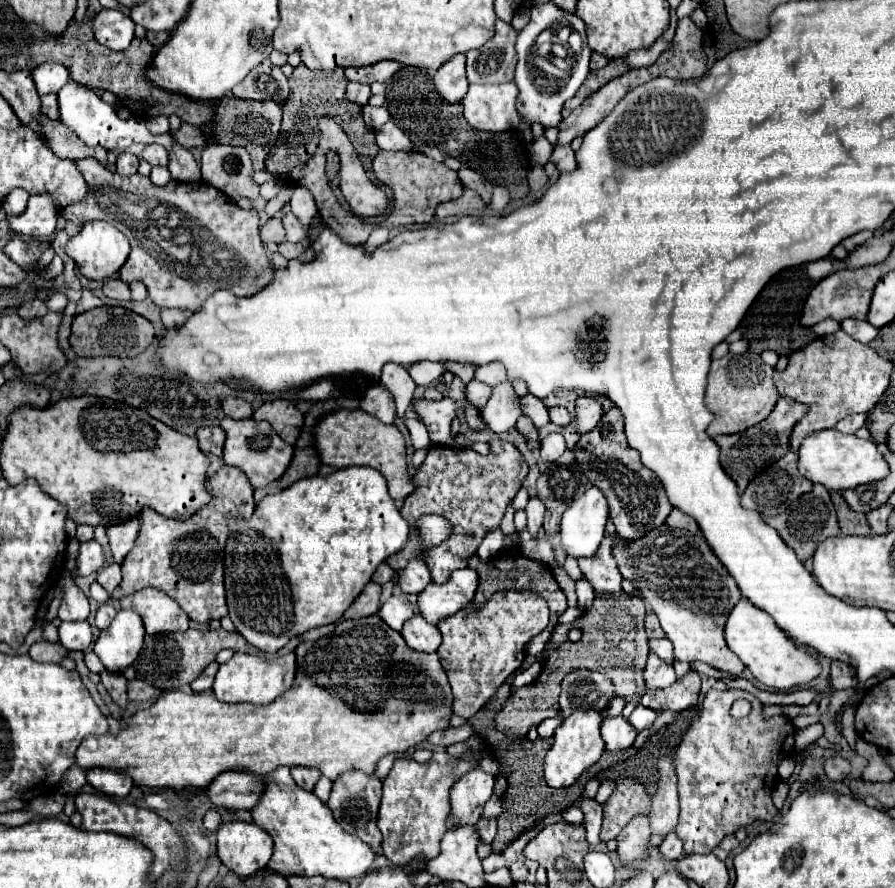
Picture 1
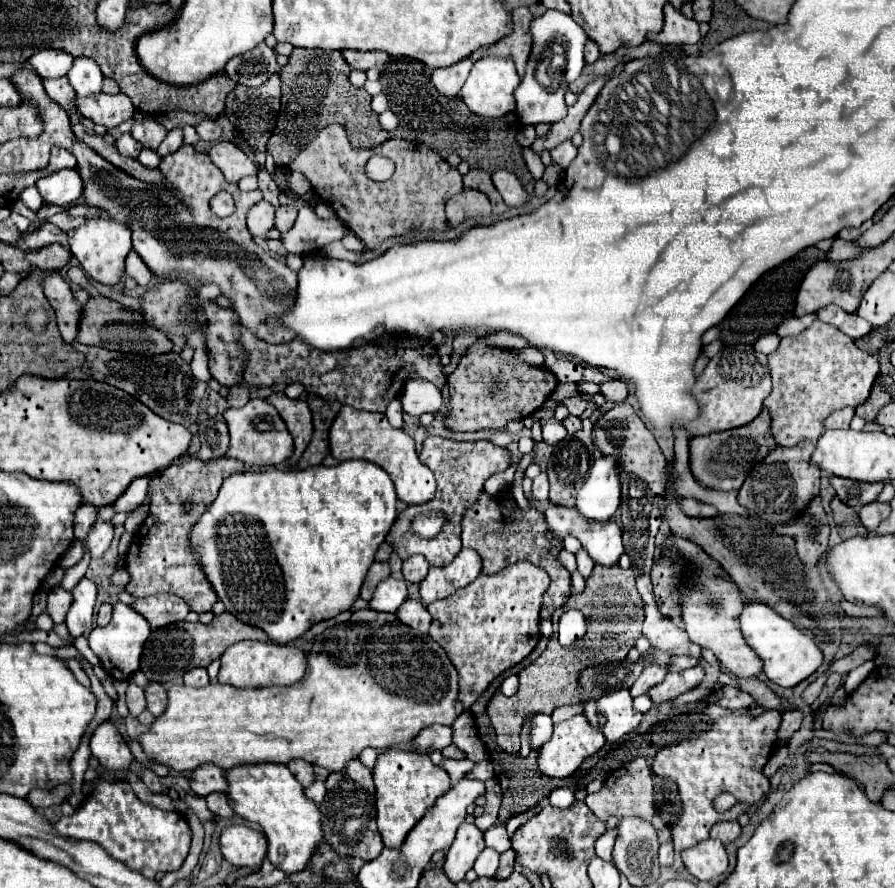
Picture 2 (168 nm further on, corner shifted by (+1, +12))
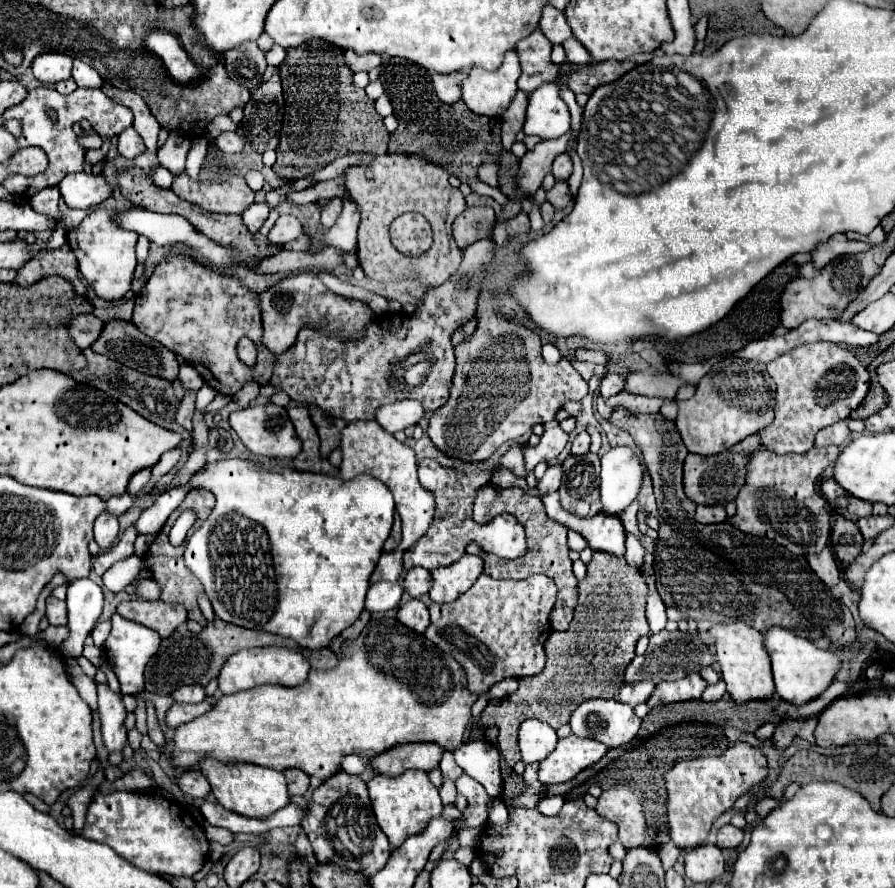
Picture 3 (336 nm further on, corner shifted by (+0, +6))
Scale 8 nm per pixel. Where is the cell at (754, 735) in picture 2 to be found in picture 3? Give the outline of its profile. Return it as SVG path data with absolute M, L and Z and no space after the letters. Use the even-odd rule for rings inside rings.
M736 742L722 756L696 758L676 762L666 772L666 788L668 788L668 806L666 806L666 826L670 838L680 848L692 848L704 844L712 822L724 812L732 810L734 802L746 794L752 786L762 782L768 774L766 758L758 748L750 744Z

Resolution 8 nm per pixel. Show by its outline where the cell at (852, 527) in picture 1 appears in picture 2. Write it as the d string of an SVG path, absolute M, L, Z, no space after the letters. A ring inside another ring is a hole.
M837 496L831 500L831 510L833 510L833 518L843 540L855 534L861 534L861 536L869 534L869 530L865 530L865 526L861 524L859 514L853 508L849 508L845 502L841 502Z

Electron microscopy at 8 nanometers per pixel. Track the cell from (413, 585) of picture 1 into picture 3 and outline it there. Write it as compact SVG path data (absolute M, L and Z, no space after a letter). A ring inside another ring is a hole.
M412 568L404 578L404 588L412 598L420 598L430 592L432 576L426 568Z

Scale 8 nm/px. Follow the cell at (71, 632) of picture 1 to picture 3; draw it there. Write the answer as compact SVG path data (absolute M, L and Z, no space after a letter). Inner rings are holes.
M90 578L74 580L68 584L66 604L70 636L60 644L60 650L66 658L78 658L82 654L84 638L92 632L96 620L102 614L102 588Z

